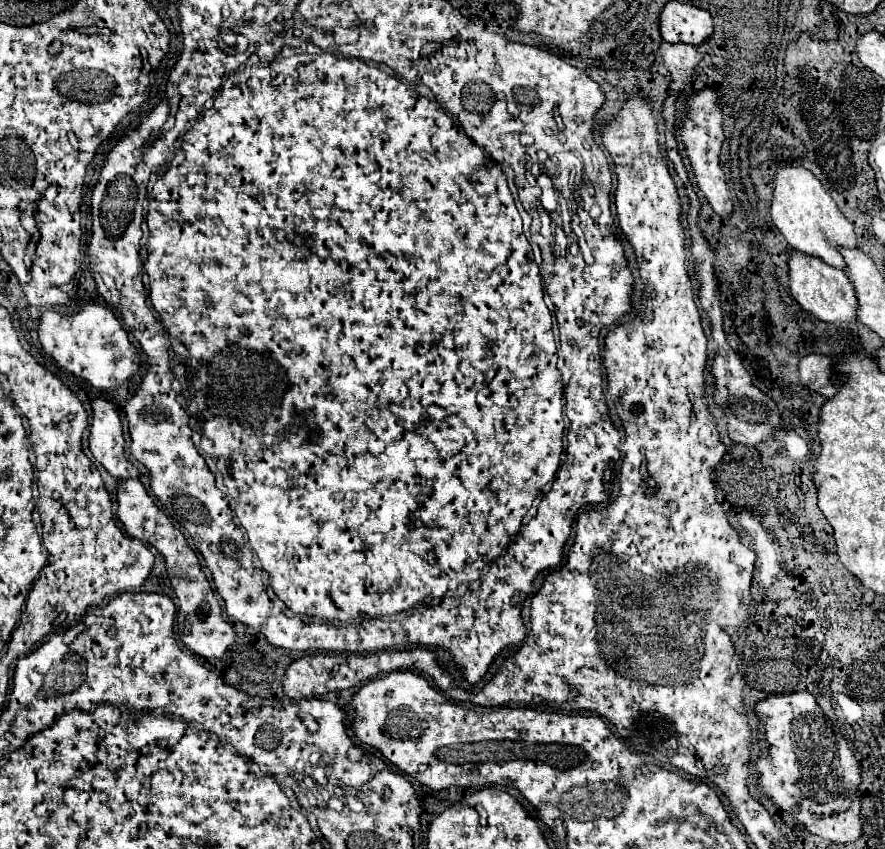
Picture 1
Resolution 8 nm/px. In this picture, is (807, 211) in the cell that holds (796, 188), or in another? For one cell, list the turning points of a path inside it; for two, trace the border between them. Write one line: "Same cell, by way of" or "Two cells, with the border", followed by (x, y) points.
Same cell, by way of (803, 200)

